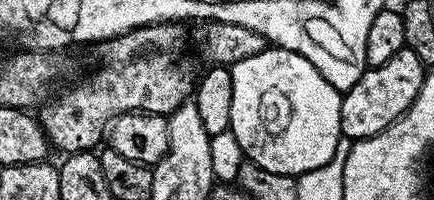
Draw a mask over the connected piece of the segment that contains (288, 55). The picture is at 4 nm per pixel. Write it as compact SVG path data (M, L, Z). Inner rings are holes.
M269 46L261 54L253 54L253 58L245 58L241 62L230 65L230 70L233 78L233 110L231 111L229 130L236 136L243 155L248 161L255 163L272 174L289 175L298 178L305 175L309 170L317 170L317 166L325 166L325 162L329 162L333 158L335 147L339 145L341 139L339 119L341 118L343 97L332 84L325 82L325 78L313 66L313 62L309 62L304 56L296 52L290 52L278 46Z

